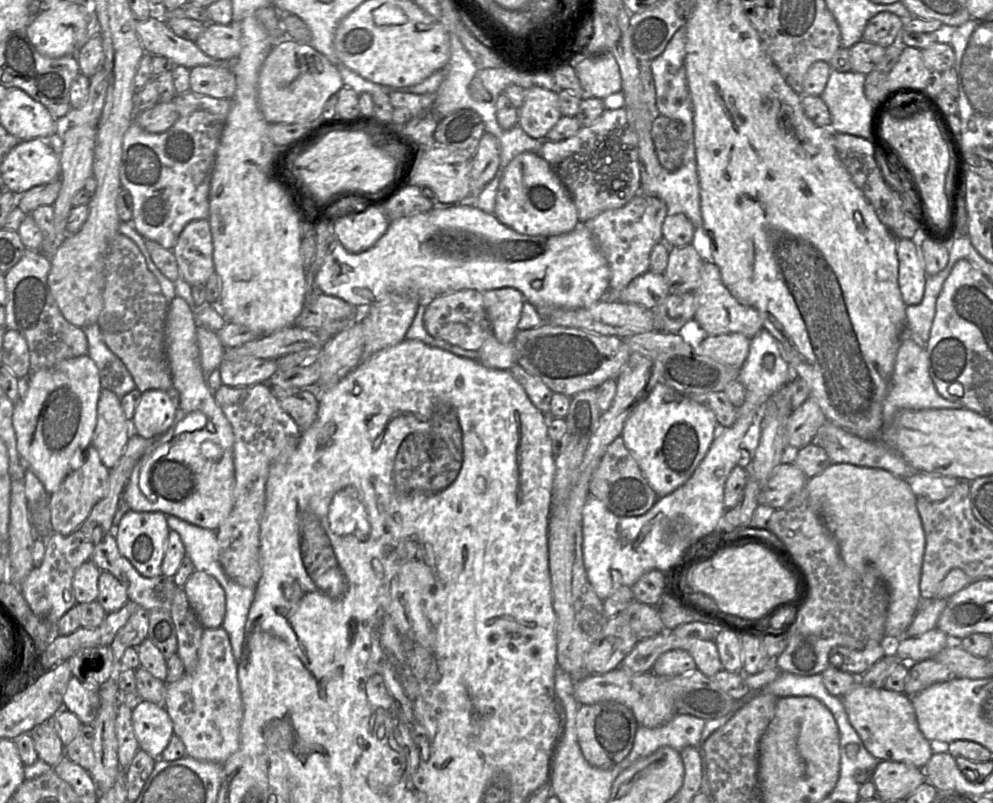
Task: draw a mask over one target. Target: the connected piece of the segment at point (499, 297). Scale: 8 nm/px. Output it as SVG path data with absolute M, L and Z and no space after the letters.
M497 288L484 291L483 299L494 337L502 344L511 343L518 332L522 294L514 288Z

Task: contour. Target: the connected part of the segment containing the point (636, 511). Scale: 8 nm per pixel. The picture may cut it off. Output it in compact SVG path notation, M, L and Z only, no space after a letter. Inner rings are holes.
M617 437L606 449L589 482L589 492L599 499L613 514L632 517L645 514L655 504L658 495L650 487L638 463Z

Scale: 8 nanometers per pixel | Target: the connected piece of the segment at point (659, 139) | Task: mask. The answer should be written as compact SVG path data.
M658 114L651 125L651 138L654 143L655 152L660 165L667 171L676 171L683 163L683 157L689 145L694 143L694 137L691 140L685 140L683 133L686 131L686 126L679 120L671 119Z

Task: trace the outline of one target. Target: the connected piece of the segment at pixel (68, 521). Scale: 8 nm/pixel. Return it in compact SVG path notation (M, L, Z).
M95 447L86 450L86 461L78 469L69 473L59 489L49 494L51 529L61 535L69 535L90 515L93 507L107 495L110 470L102 463Z

